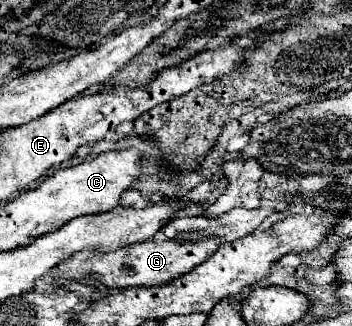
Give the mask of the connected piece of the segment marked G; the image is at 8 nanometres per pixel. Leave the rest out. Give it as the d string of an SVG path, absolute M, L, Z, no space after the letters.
M202 239L202 243L178 243L178 241L144 241L128 247L120 247L110 253L94 253L94 251L80 251L70 255L62 261L56 271L54 287L64 285L66 281L80 279L80 269L86 277L102 283L110 289L124 289L124 287L160 287L168 285L180 275L192 271L198 263L210 257L220 245L220 239Z

